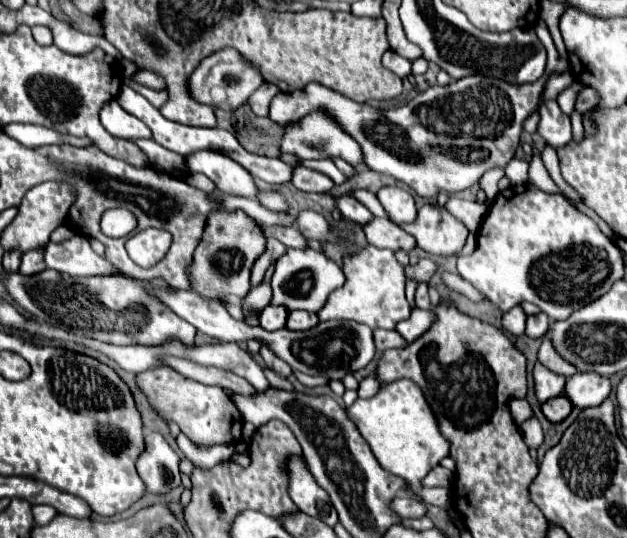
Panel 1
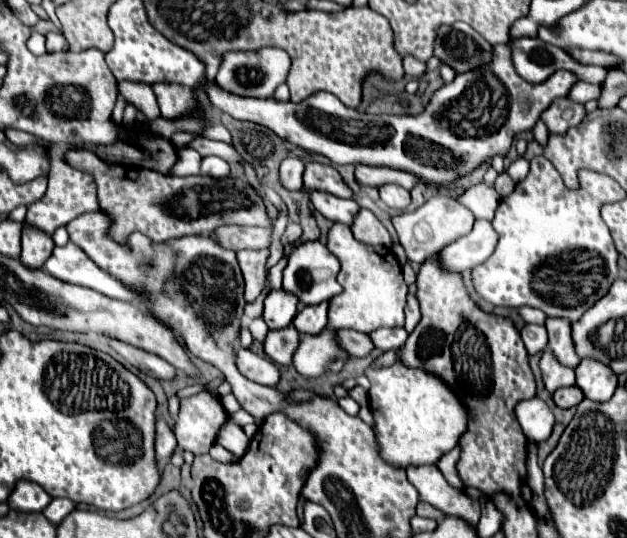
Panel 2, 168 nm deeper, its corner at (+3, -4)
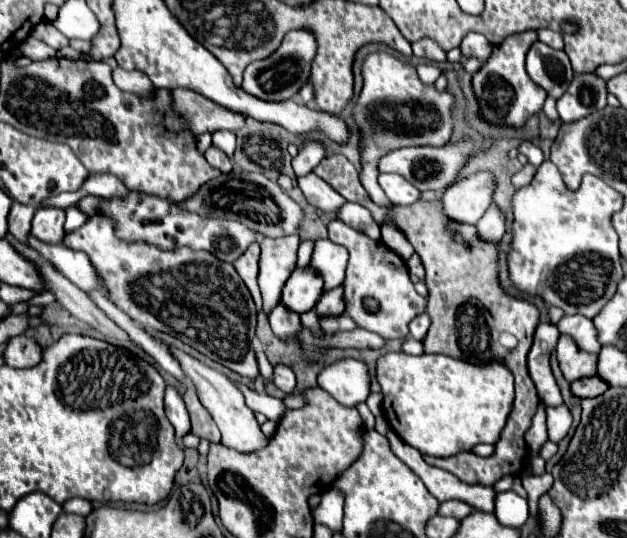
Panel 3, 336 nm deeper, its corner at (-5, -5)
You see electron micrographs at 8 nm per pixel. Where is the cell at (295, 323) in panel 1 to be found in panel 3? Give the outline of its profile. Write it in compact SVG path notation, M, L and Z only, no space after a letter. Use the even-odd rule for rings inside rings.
M335 288L333 292L325 292L317 306L315 306L315 312L319 318L325 318L325 316L339 316L345 312L345 302L343 302L343 292L341 288Z

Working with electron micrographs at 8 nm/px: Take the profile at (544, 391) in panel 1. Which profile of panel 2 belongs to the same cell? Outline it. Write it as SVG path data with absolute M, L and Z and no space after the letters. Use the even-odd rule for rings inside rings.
M551 351L543 353L539 367L541 367L543 381L545 381L545 387L549 389L549 393L557 391L559 387L569 387L575 383L575 375L573 375L575 369L557 363L557 359L553 359Z

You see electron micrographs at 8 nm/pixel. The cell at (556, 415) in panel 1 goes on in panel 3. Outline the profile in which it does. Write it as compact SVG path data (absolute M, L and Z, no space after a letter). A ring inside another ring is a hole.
M591 376L585 380L575 380L571 384L571 392L577 398L595 398L599 394L603 394L609 386L599 378L599 376Z

